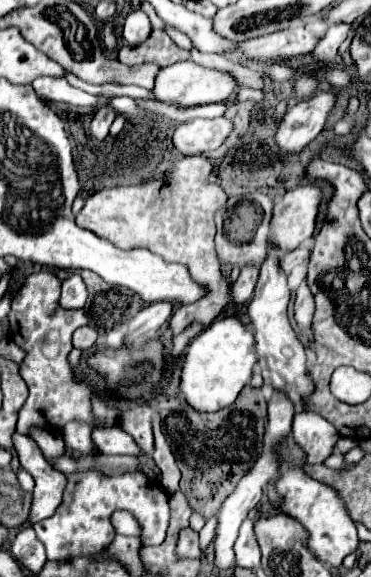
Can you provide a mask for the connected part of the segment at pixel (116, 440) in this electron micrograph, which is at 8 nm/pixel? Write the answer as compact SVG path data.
M118 425L108 427L108 429L94 429L92 441L96 449L104 455L142 455L140 449L132 445L132 439L126 437L126 433L118 429Z

